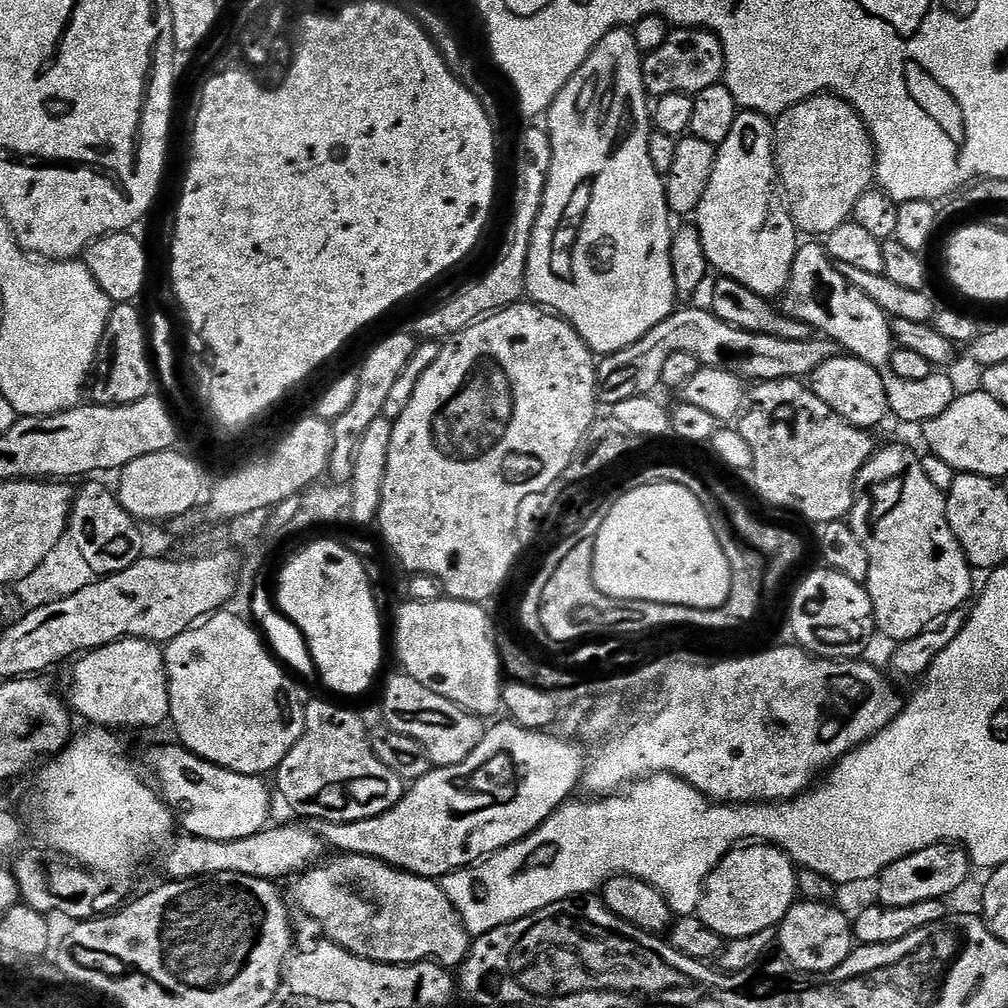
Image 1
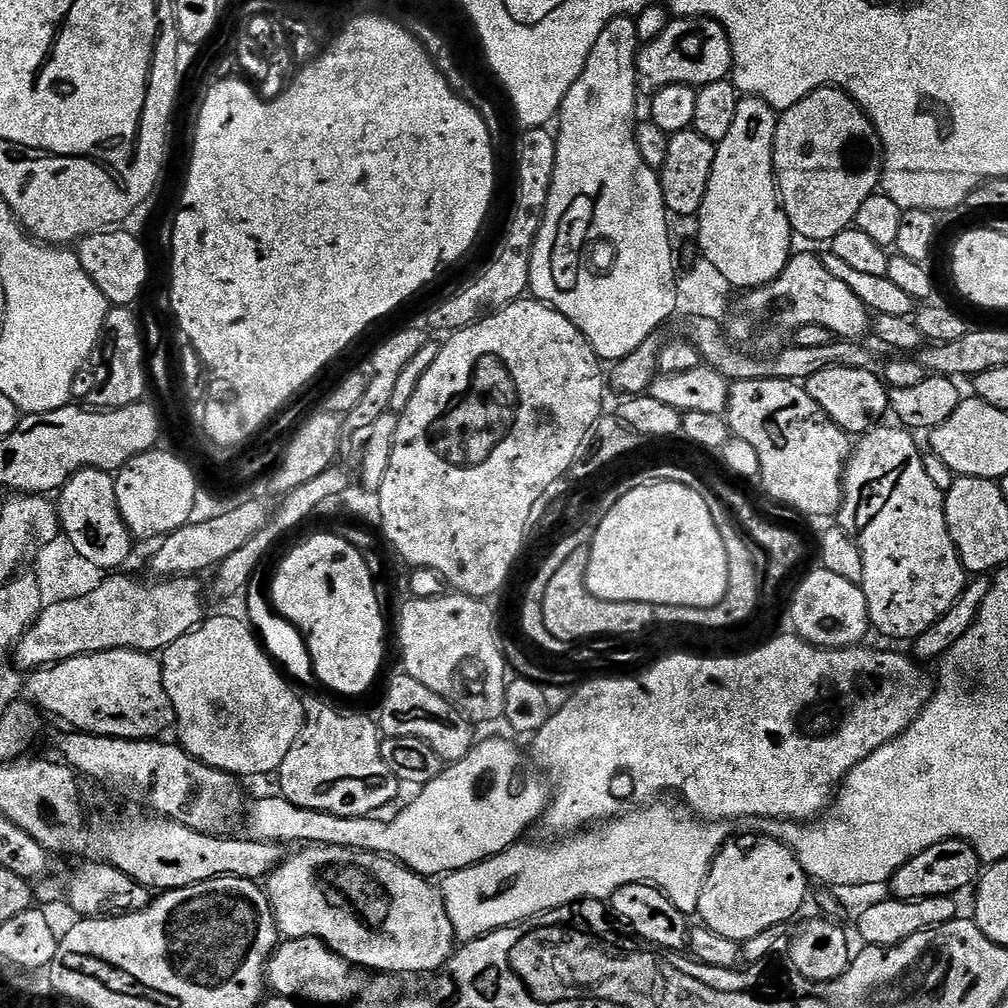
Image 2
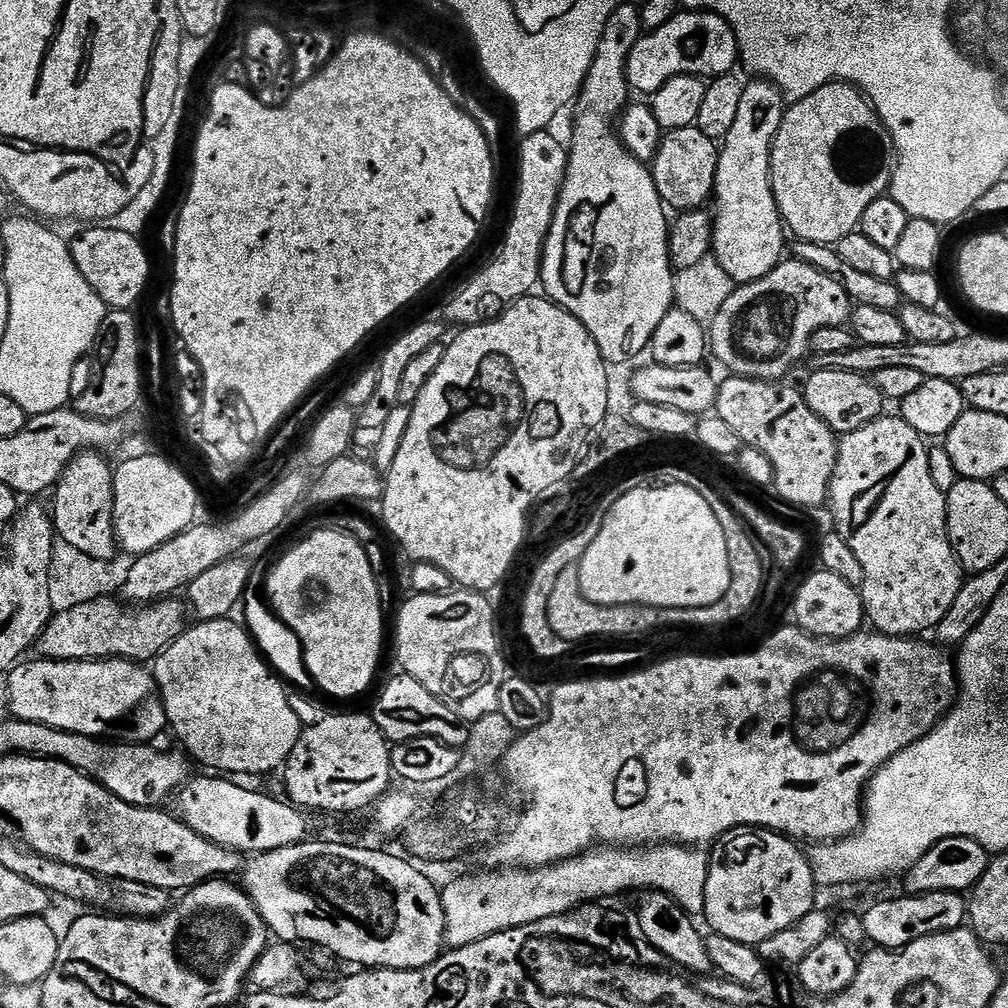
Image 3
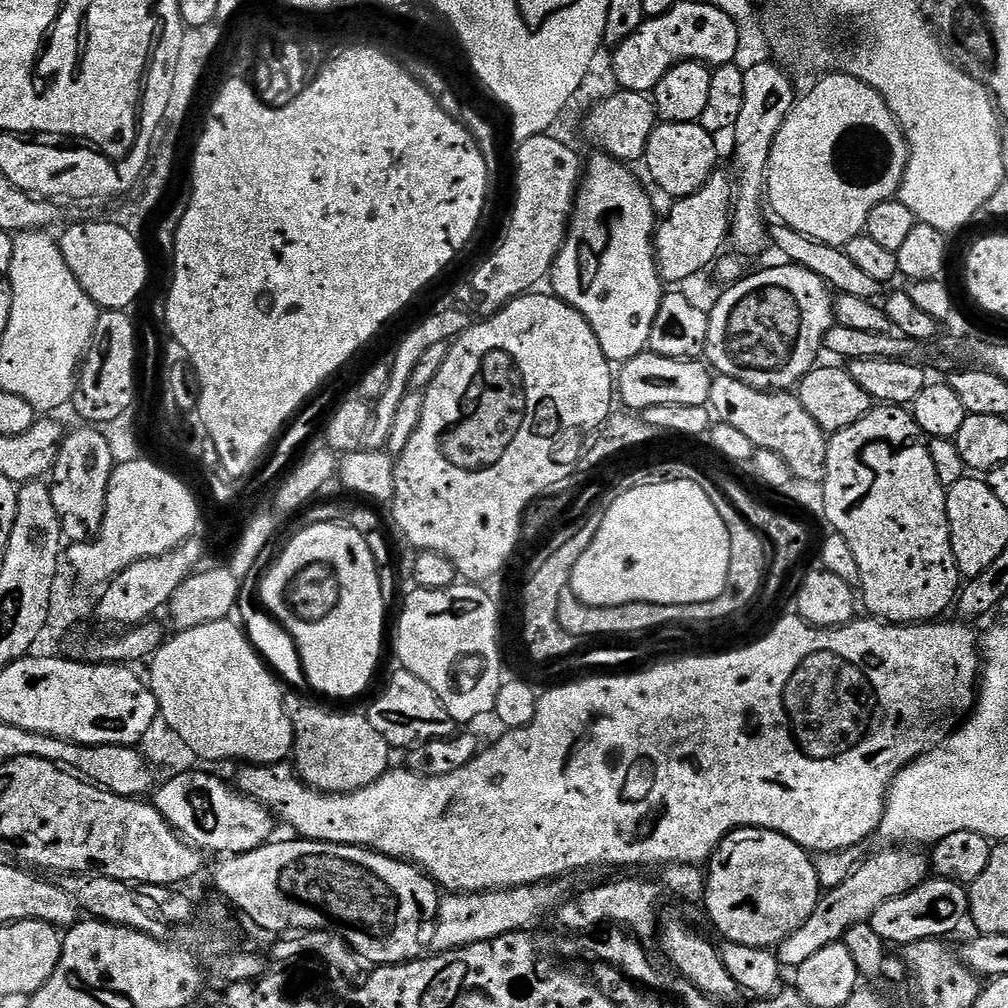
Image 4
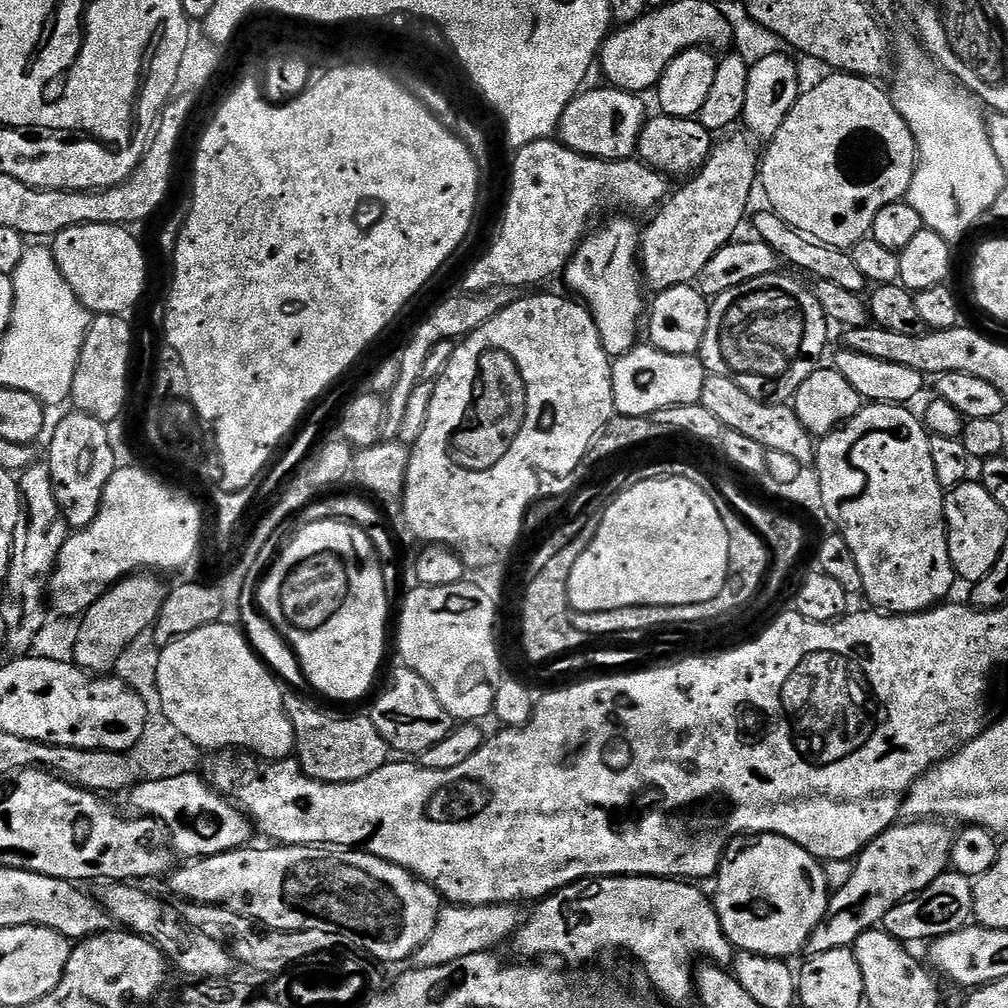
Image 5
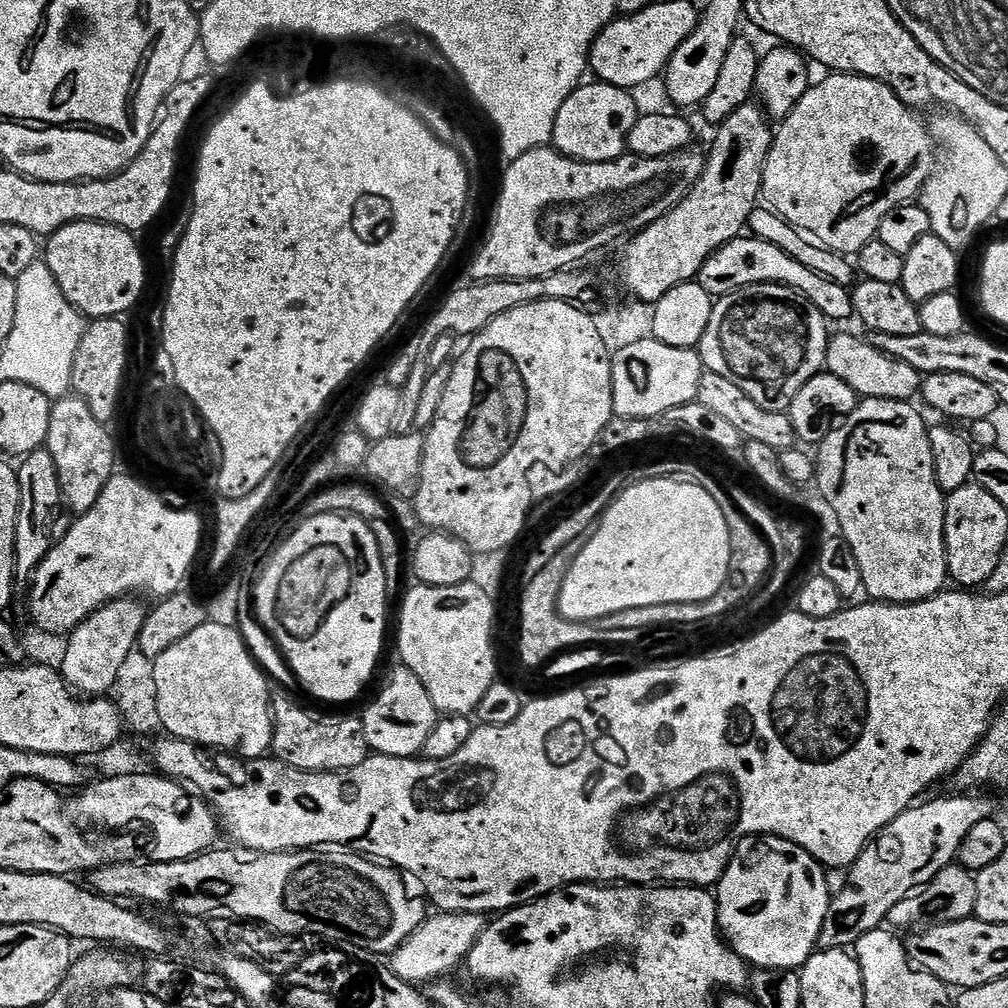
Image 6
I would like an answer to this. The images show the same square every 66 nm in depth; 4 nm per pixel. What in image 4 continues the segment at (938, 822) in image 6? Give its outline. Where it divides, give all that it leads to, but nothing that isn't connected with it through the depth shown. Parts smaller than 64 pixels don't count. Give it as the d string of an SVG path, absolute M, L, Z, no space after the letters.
M884 846L881 852L874 853L864 865L861 863L846 878L846 882L827 889L821 895L814 914L810 914L810 918L806 918L806 922L794 930L794 934L776 945L774 951L781 969L795 970L812 955L818 954L818 950L826 950L826 946L841 943L846 930L850 930L850 926L869 923L874 910L878 910L882 902L890 902L890 898L898 898L929 879L929 857L920 852L923 851L912 846Z

